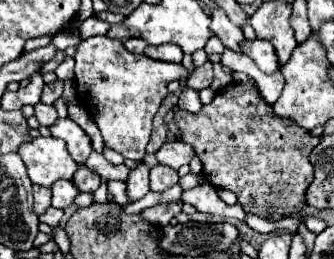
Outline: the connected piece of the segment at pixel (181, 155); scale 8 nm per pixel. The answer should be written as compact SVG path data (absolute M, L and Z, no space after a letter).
M170 140L162 144L162 148L156 152L156 158L160 164L178 170L184 164L190 164L194 158L194 148L182 140Z

